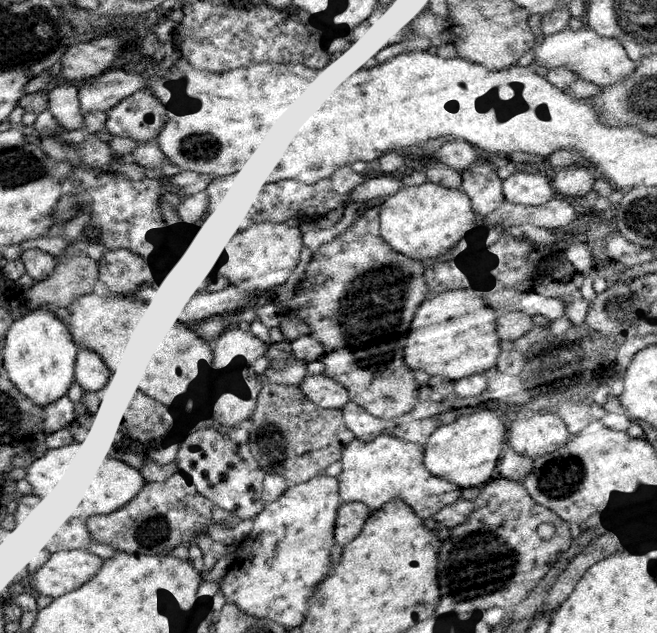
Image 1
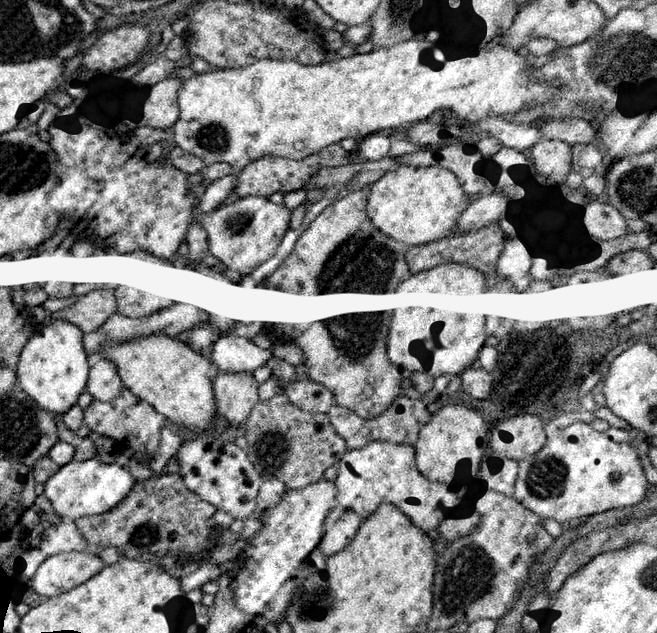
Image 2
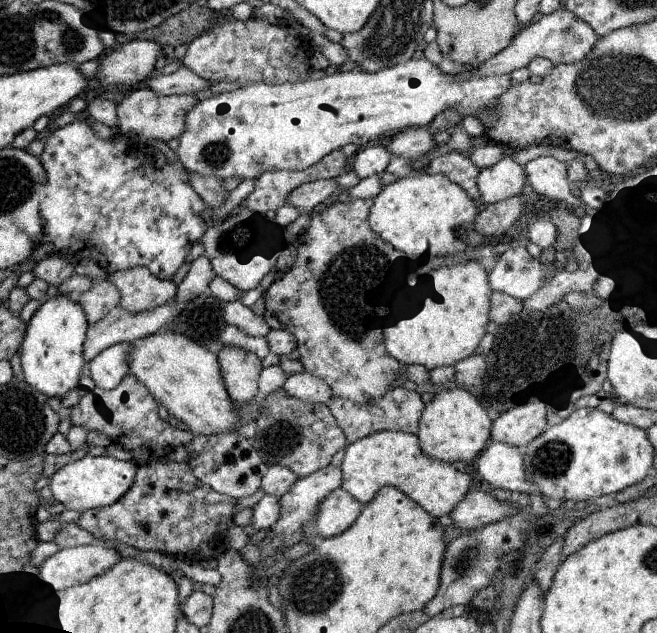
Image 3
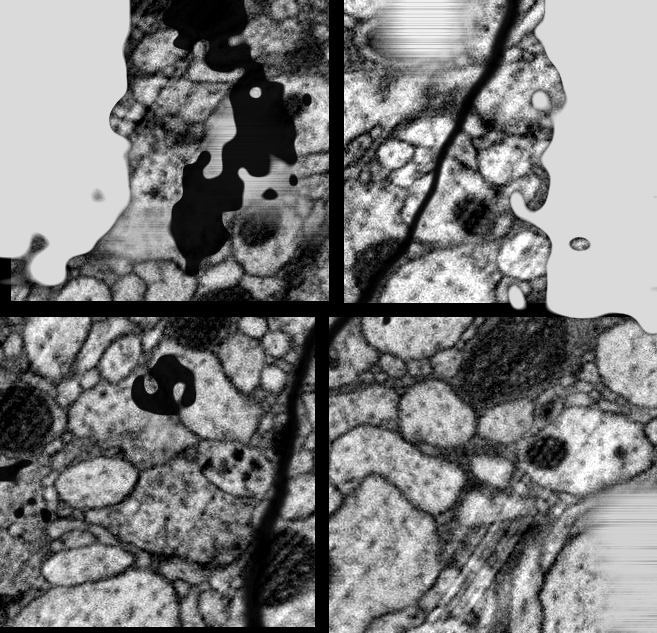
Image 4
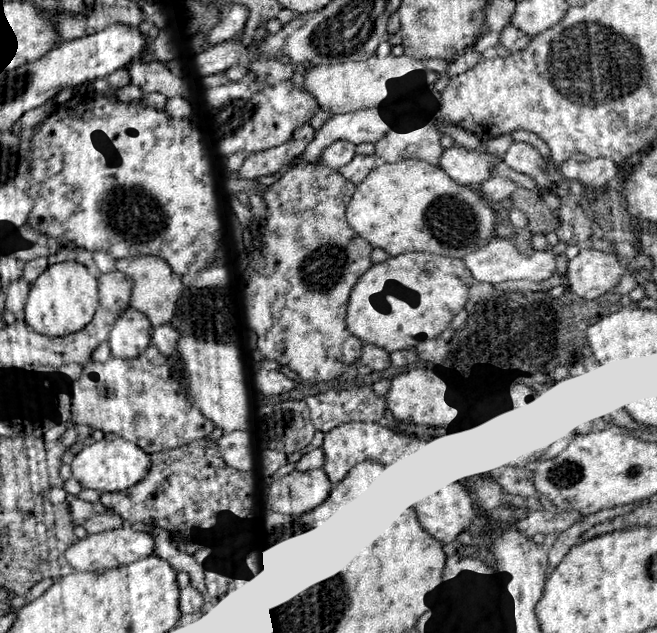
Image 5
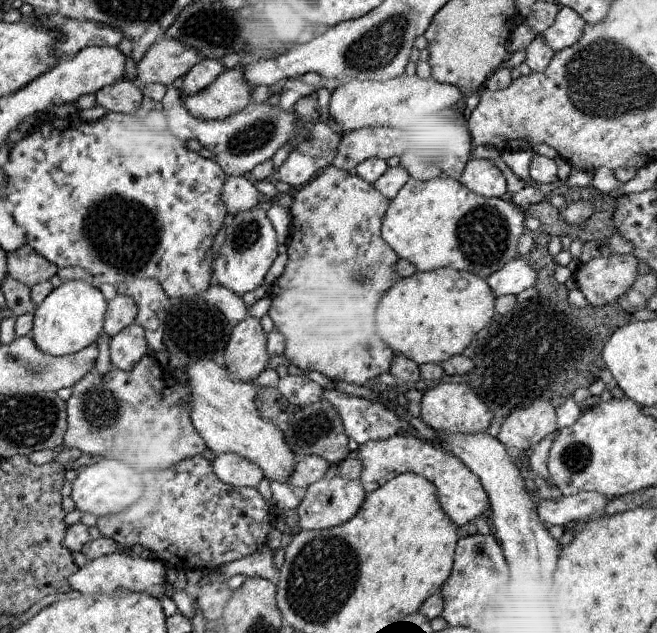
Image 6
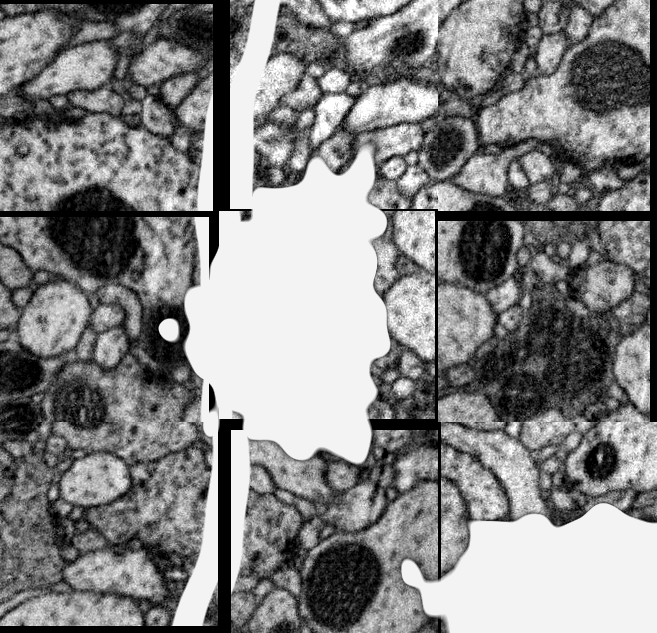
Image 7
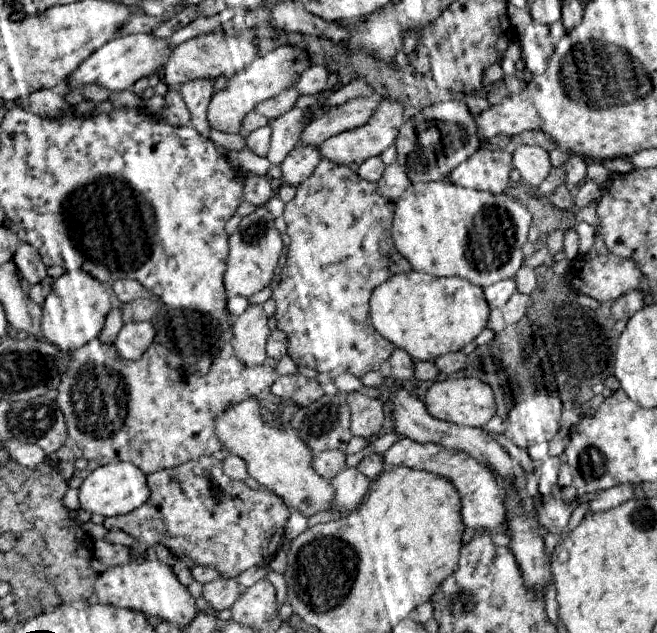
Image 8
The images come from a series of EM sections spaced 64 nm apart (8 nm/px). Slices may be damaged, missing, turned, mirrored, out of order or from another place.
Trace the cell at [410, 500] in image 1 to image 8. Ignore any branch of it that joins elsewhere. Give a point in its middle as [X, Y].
[484, 495]

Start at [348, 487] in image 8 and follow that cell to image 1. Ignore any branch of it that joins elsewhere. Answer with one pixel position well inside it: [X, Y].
[353, 517]

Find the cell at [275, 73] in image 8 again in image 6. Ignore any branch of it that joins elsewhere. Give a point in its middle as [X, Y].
[230, 95]

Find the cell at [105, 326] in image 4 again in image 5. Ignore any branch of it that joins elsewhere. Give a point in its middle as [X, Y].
[17, 346]

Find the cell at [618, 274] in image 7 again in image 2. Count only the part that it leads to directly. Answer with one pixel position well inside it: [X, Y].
[637, 264]

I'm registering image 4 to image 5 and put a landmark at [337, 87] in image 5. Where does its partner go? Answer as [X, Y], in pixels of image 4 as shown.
[393, 92]

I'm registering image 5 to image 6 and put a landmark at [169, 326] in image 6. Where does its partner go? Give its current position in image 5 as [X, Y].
[180, 311]

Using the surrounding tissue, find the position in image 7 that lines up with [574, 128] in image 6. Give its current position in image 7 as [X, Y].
[577, 129]

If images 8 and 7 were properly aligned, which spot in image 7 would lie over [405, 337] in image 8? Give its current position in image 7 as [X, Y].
[413, 335]

